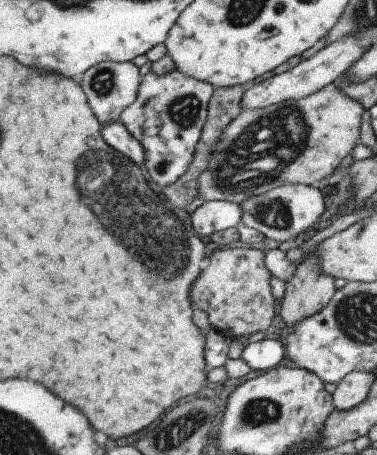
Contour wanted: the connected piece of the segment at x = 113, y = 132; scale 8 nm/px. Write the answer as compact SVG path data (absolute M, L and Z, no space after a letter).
M121 120L104 125L104 136L109 144L125 153L139 166L147 166L147 151L144 144L125 126Z

